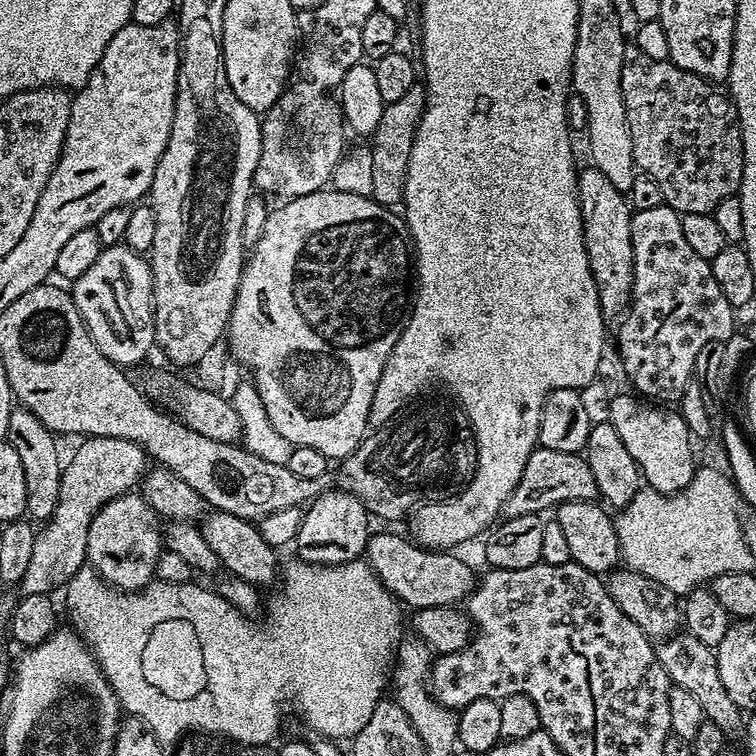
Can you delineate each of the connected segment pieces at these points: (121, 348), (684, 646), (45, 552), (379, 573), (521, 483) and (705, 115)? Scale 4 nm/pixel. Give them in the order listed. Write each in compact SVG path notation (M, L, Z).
M123 242L107 245L98 254L94 266L90 266L82 278L71 281L70 291L94 346L98 346L110 362L121 366L140 364L147 358L148 351L157 347L152 309L152 265L141 253Z
M687 630L677 631L675 634L661 639L655 645L658 662L662 662L662 670L671 678L673 685L688 693L702 706L705 720L714 722L718 730L722 730L725 737L739 737L746 728L746 716L735 702L726 694L726 686L722 686L722 678L718 675L716 653L713 648L706 646L706 642L698 642L698 638L691 636Z
M89 436L79 441L80 445L72 452L72 457L67 457L60 474L60 489L58 490L58 506L54 506L54 514L43 525L44 528L35 533L34 550L31 551L31 559L27 565L18 588L24 596L49 595L55 588L63 589L78 574L78 570L85 567L88 555L86 554L86 537L90 534L90 522L92 516L106 502L110 502L119 496L129 495L132 488L141 483L150 460L139 444L123 440L122 438L102 438L101 436Z
M380 532L369 535L366 559L368 565L374 570L376 577L382 582L382 586L396 597L401 605L409 604L412 610L417 608L433 608L434 606L456 606L467 597L474 587L474 575L472 568L463 560L448 550L433 550L417 546L407 535L399 536L396 532Z
M539 446L530 454L526 462L526 470L522 470L522 478L518 478L518 486L506 498L503 515L521 516L527 512L537 514L555 510L558 505L575 500L595 501L599 497L598 482L594 482L594 474L590 474L590 466L583 455L566 450L546 450Z
M639 54L633 57L625 59L622 66L621 88L637 169L658 182L664 203L681 215L715 213L718 202L737 195L742 182L744 147L731 95L713 81L690 74L690 70L682 70L669 59L649 62Z

